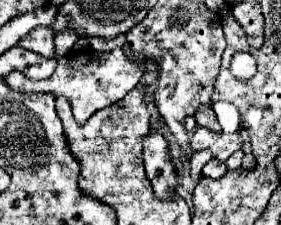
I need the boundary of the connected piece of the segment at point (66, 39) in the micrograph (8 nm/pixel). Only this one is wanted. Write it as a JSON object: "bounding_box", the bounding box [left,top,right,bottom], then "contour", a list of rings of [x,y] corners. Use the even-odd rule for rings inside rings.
{"bounding_box":[54,32,80,58],"contour":[[[56,32],[56,38],[54,38],[54,42],[56,42],[56,56],[54,58],[66,56],[78,40],[80,40],[80,36],[76,32]]]}

